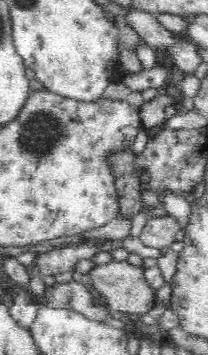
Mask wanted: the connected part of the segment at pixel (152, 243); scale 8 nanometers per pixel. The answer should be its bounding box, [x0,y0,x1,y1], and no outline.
[139,215,178,251]

